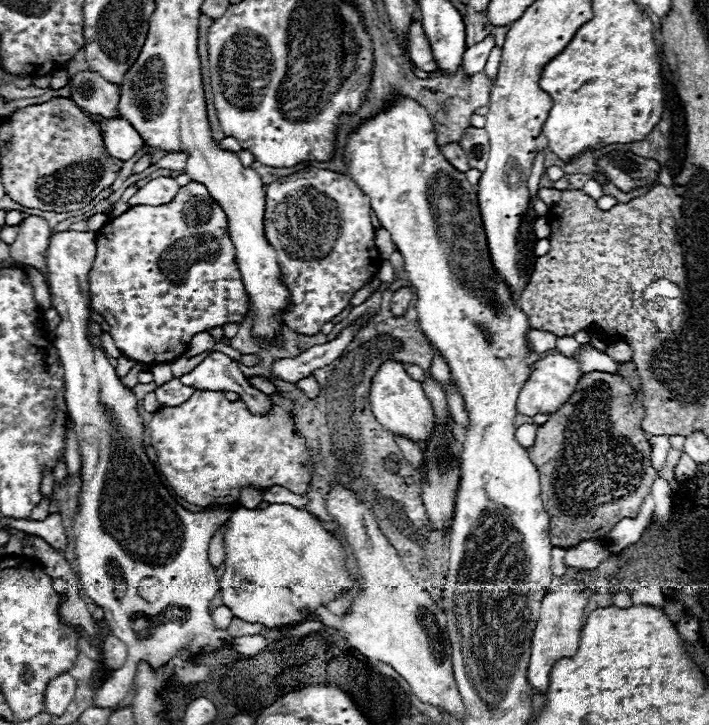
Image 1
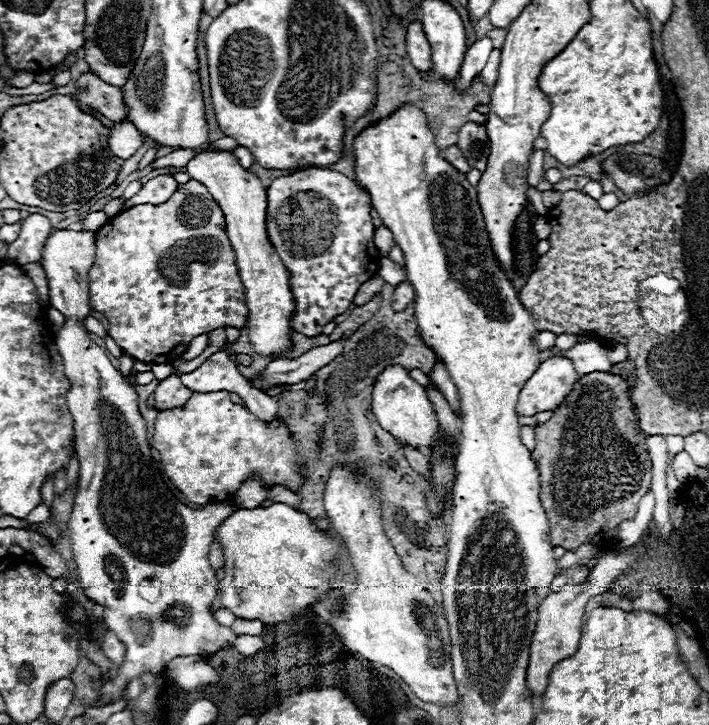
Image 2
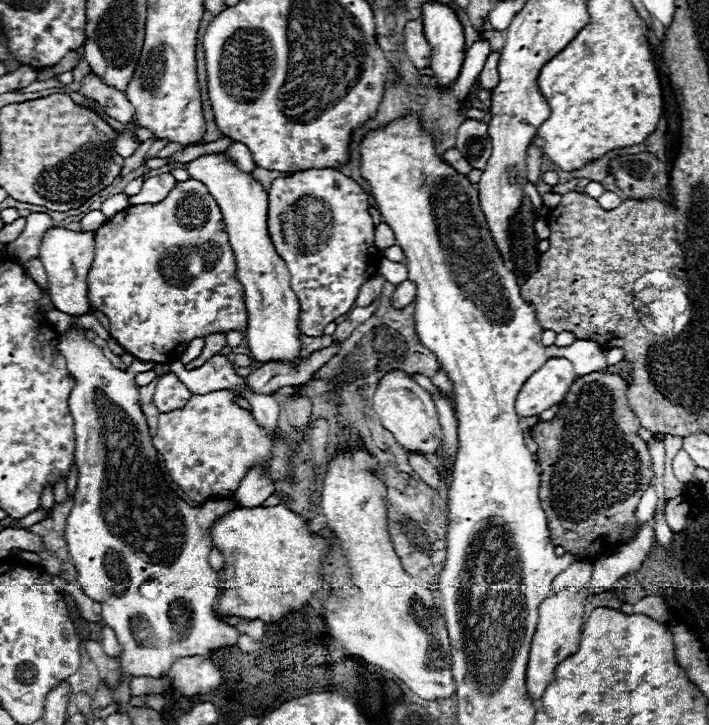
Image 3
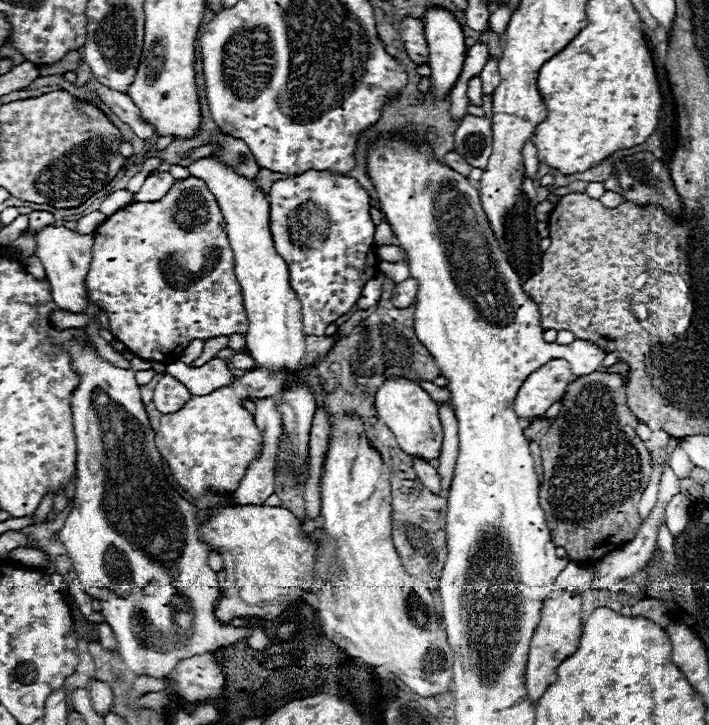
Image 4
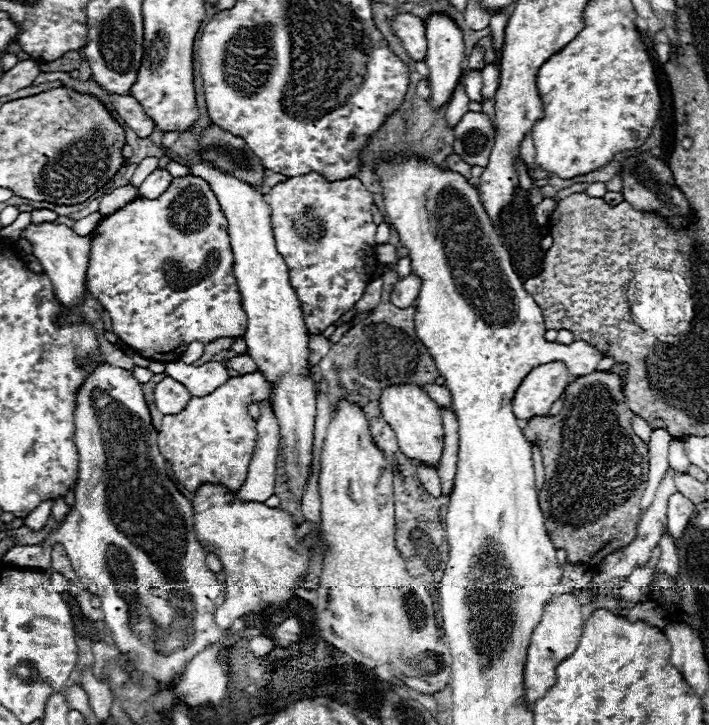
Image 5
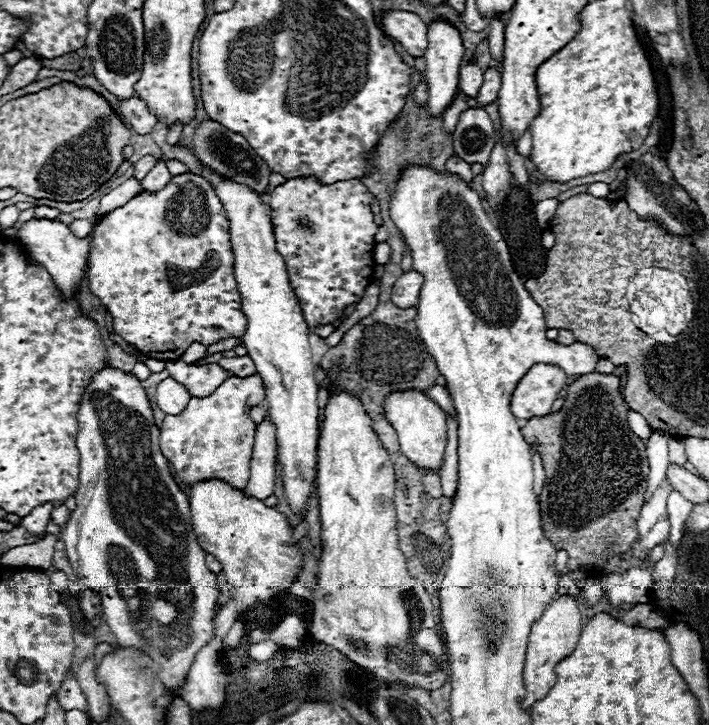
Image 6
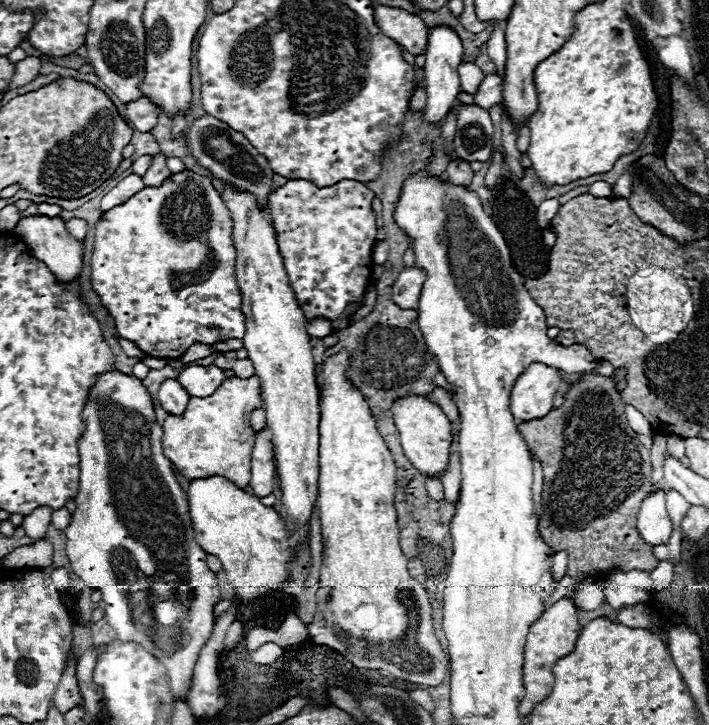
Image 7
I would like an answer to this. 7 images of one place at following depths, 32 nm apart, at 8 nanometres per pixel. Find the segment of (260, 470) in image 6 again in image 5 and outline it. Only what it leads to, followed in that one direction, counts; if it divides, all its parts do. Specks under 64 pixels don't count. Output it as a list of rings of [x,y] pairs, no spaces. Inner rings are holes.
[[[270,400],[260,402],[260,418],[256,420],[256,428],[260,434],[258,448],[248,468],[248,476],[236,496],[242,502],[264,502],[274,494],[274,476],[276,476],[276,460],[280,446],[280,426],[270,406]]]

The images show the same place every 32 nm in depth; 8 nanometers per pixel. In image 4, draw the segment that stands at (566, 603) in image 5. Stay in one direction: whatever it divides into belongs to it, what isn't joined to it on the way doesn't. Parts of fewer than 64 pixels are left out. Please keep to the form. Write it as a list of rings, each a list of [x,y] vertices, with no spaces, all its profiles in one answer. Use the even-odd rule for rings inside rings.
[[[560,592],[542,604],[540,622],[534,630],[530,652],[528,652],[528,664],[526,664],[528,698],[538,700],[546,692],[546,688],[554,682],[556,666],[578,650],[582,624],[584,624],[584,620],[582,620],[582,596],[580,594]]]

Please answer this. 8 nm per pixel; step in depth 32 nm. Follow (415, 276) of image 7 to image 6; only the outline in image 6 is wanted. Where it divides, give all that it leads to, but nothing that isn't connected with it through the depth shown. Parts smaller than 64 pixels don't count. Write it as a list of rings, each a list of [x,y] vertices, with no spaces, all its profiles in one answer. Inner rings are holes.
[[[414,270],[402,274],[396,280],[394,288],[392,288],[392,298],[390,300],[398,308],[414,308],[416,302],[418,302],[418,294],[420,294],[422,282],[424,282],[424,278],[418,272],[414,272]]]

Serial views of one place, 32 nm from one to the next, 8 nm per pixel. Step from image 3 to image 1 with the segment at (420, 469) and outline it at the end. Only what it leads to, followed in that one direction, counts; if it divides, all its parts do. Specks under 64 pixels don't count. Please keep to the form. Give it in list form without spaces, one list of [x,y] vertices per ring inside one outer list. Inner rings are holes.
[[[394,434],[394,442],[396,442],[396,446],[400,448],[400,452],[404,454],[404,458],[406,458],[414,468],[420,468],[420,464],[422,464],[422,452],[420,452],[418,444],[414,444],[412,440],[408,440],[406,436],[400,436],[400,434]]]

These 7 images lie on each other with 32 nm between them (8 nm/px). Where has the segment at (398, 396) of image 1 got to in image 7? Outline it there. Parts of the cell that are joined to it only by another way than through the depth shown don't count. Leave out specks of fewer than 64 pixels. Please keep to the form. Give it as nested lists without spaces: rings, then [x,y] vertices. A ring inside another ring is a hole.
[[[408,394],[398,398],[398,402],[392,404],[390,408],[392,412],[392,420],[394,426],[400,434],[400,444],[402,444],[402,452],[408,456],[408,460],[422,472],[422,474],[432,474],[432,476],[440,476],[440,472],[446,468],[448,464],[448,448],[452,442],[450,436],[450,422],[446,418],[446,414],[440,410],[438,404],[430,402],[424,396],[416,396],[416,394]]]

